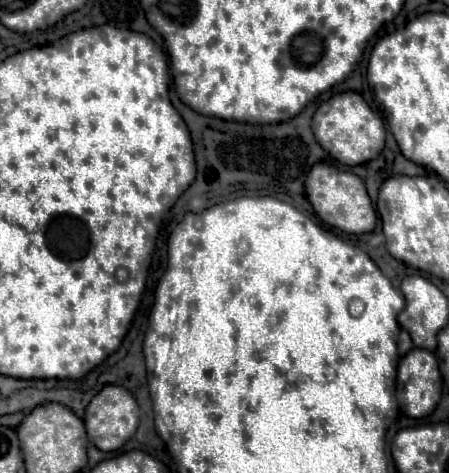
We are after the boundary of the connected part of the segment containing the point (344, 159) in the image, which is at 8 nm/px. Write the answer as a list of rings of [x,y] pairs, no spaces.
[[[342,92],[322,102],[312,118],[312,130],[318,144],[346,166],[370,162],[384,148],[384,124],[358,92]]]

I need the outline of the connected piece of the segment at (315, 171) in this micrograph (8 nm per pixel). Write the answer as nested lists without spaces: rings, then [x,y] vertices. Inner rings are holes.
[[[318,162],[306,176],[306,196],[318,218],[334,228],[350,234],[364,234],[376,226],[376,212],[368,198],[366,186],[362,178],[358,178],[354,172],[340,170],[326,162]]]

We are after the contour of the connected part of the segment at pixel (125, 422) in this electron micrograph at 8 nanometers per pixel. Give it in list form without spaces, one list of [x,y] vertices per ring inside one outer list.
[[[106,384],[88,404],[86,408],[86,416],[84,416],[84,424],[88,430],[88,438],[92,444],[96,444],[96,448],[104,450],[104,452],[112,452],[118,450],[134,432],[138,426],[138,404],[134,400],[134,396],[122,388],[122,386],[112,386]]]

